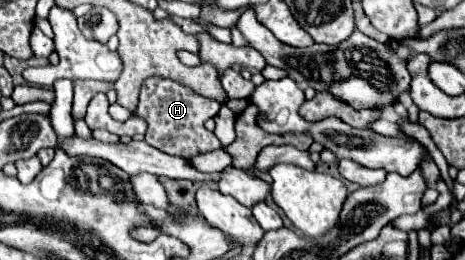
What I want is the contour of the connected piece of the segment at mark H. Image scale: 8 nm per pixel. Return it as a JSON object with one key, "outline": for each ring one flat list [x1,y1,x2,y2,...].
{"outline":[[149,77,141,87,141,97,135,115,147,121,145,141,169,155,181,155,189,159,221,147,215,133,205,129,207,119,217,115,217,101,197,95,188,87,171,79]]}

